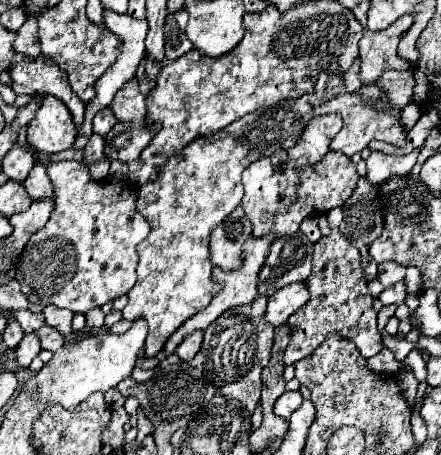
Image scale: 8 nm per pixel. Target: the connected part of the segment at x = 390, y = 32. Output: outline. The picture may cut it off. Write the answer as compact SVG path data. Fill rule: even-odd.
M403 16L395 24L391 24L387 30L381 30L381 32L367 30L363 34L359 42L359 48L361 48L359 78L363 84L377 82L385 70L407 70L409 68L409 62L397 56L397 44L401 36L411 28L411 24L413 24L413 18Z

